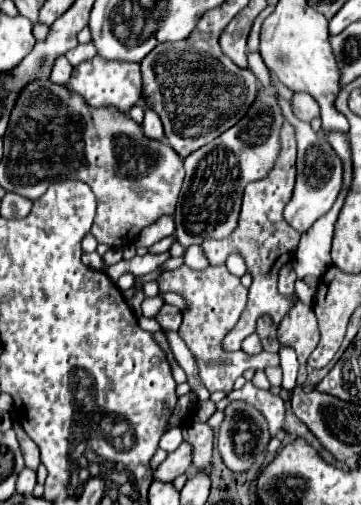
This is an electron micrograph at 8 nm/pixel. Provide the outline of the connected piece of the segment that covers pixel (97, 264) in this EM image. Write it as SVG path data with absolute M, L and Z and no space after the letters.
M88 253L88 255L82 255L82 263L96 269L96 271L106 271L106 265L102 261L102 257L98 253Z

